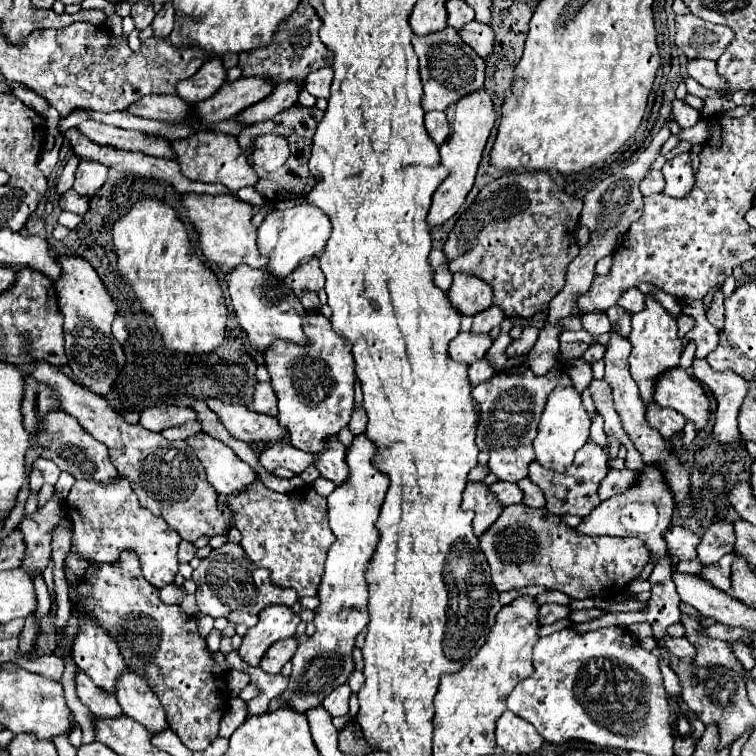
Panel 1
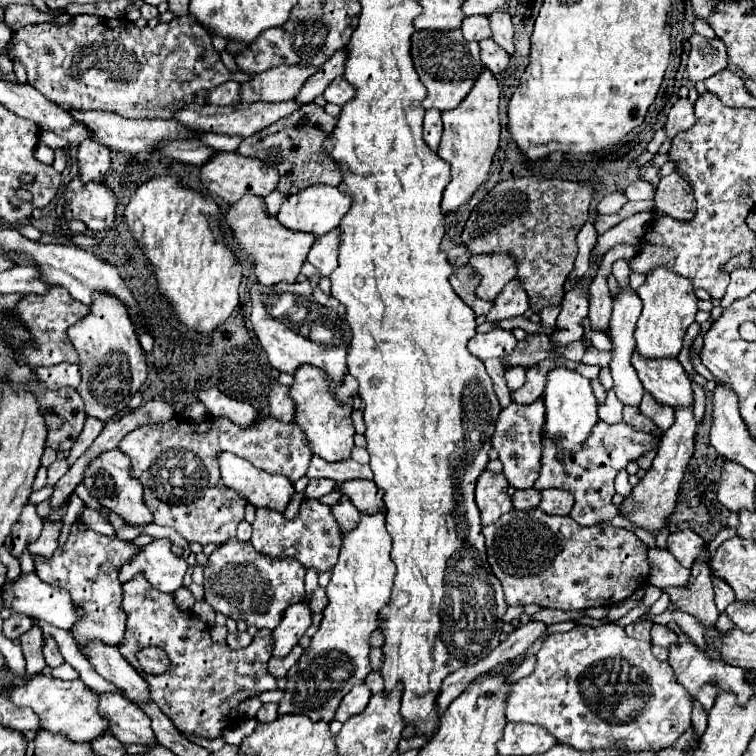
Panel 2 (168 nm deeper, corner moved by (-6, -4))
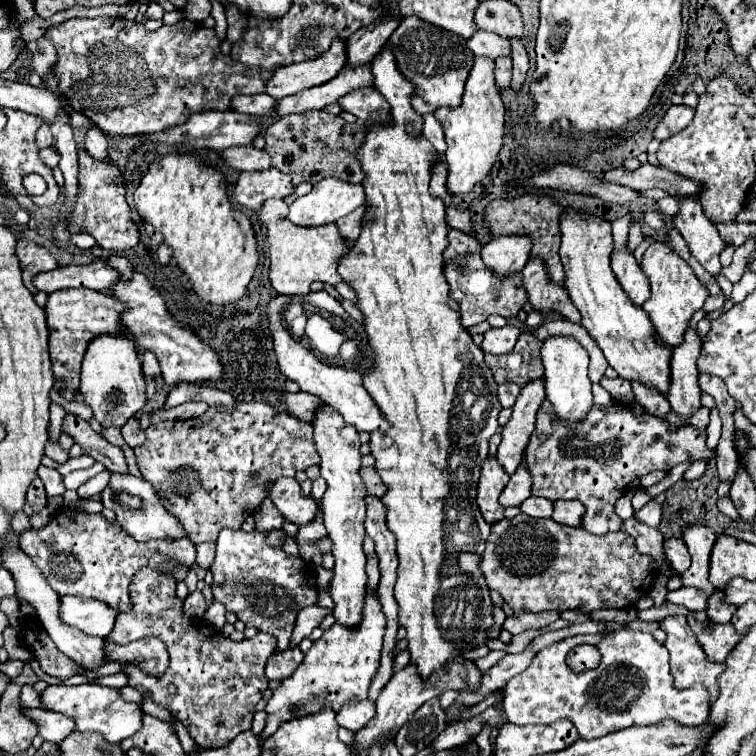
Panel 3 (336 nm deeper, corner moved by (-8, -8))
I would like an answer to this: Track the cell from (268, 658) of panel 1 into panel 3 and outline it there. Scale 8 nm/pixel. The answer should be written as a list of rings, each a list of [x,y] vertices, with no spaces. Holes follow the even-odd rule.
[[[300,648],[274,652],[274,656],[268,658],[268,664],[266,664],[266,676],[270,680],[284,680],[284,678],[292,676],[296,666],[300,666],[302,658],[304,658],[304,654]]]

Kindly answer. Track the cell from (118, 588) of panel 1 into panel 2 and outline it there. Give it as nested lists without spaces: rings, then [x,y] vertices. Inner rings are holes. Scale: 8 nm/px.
[[[134,576],[122,584],[124,600],[122,608],[128,614],[126,632],[122,640],[122,656],[138,670],[150,690],[150,698],[160,710],[174,722],[180,732],[198,734],[204,738],[218,738],[226,726],[240,720],[238,704],[268,690],[276,690],[276,678],[268,674],[266,662],[272,656],[272,630],[258,630],[252,644],[240,650],[232,650],[226,642],[218,644],[210,638],[210,628],[198,620],[192,612],[182,612],[174,604],[174,594],[158,592],[146,576]],[[146,646],[158,646],[166,650],[170,668],[160,676],[148,676],[138,660],[136,652]]]

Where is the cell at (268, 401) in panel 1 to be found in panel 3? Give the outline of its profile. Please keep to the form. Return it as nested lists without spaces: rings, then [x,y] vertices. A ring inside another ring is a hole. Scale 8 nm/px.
[[[286,392],[284,402],[292,416],[296,416],[298,420],[304,420],[304,422],[312,422],[312,416],[316,414],[320,398],[308,394],[308,392],[296,392],[296,394]]]

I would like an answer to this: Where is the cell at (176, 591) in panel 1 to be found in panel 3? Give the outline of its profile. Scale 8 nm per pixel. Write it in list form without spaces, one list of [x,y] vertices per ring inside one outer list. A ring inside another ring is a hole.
[[[200,590],[188,594],[188,598],[184,600],[184,614],[192,616],[192,618],[200,618],[206,612],[206,600],[202,596]]]

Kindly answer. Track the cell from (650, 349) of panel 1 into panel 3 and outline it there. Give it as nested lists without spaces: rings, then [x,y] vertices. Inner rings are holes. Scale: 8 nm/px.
[[[654,242],[646,248],[642,256],[642,270],[650,282],[652,296],[644,302],[642,310],[648,314],[654,332],[656,332],[656,342],[660,346],[680,346],[684,340],[684,332],[688,330],[688,322],[698,312],[708,298],[706,286],[696,278],[692,268],[664,242]]]

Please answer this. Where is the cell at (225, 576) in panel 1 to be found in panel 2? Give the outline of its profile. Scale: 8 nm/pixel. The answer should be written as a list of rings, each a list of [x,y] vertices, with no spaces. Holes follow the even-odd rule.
[[[234,538],[220,544],[204,566],[206,602],[214,612],[222,612],[236,622],[244,620],[248,626],[274,630],[282,620],[282,612],[290,604],[304,600],[304,574],[306,568],[302,568],[298,560],[274,560],[272,556],[262,556],[250,542]]]

